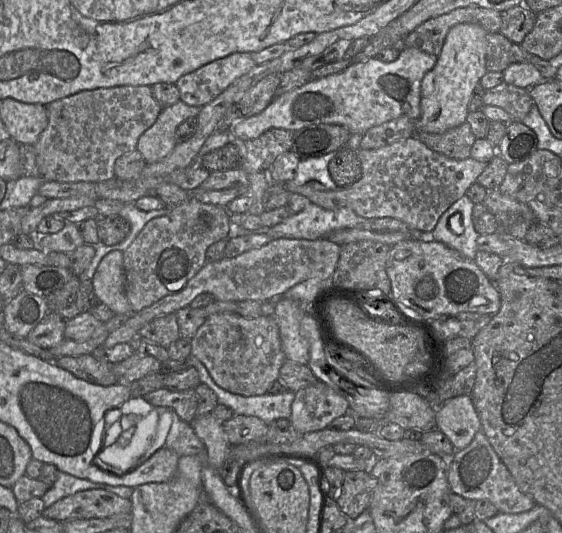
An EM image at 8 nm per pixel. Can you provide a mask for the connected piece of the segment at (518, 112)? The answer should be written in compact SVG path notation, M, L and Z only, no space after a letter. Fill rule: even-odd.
M502 81L499 85L485 90L483 105L497 106L504 109L511 122L522 122L530 112L533 101L529 89L520 88Z

